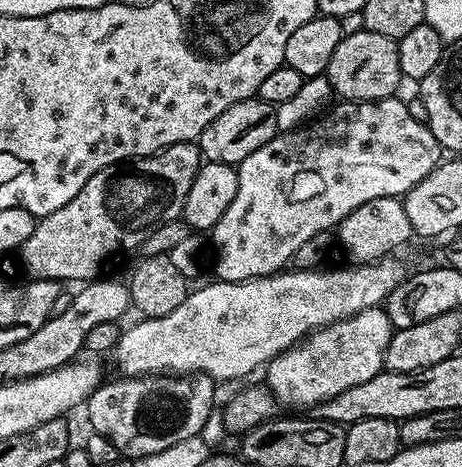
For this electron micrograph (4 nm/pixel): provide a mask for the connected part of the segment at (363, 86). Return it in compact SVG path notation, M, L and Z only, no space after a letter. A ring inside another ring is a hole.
M365 28L357 34L343 36L341 43L337 43L337 51L333 51L333 59L329 59L329 67L325 74L327 82L331 85L332 94L344 101L380 101L386 97L396 96L400 92L399 81L404 80L401 63L397 59L398 50L396 38L377 35Z

